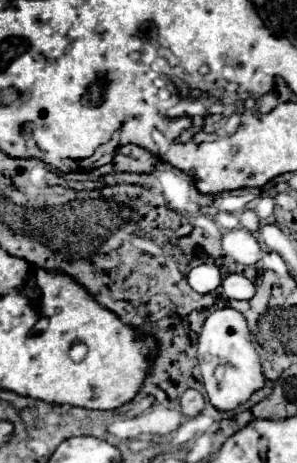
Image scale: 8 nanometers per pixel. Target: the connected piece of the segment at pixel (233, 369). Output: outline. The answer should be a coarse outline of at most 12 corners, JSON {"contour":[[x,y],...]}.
{"contour":[[214,311],[198,335],[204,389],[236,409],[264,385],[240,311]]}

